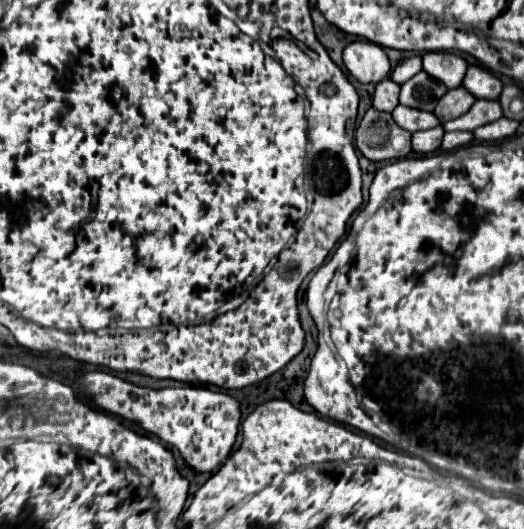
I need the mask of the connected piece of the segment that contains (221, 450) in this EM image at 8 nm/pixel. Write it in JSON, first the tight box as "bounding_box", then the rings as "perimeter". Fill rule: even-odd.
{"bounding_box":[81,372,241,472],"perimeter":[[[109,372],[83,374],[81,388],[99,408],[137,422],[143,430],[175,446],[185,462],[199,472],[211,472],[223,464],[237,442],[241,406],[225,392],[215,392],[209,388],[139,388]]]}

